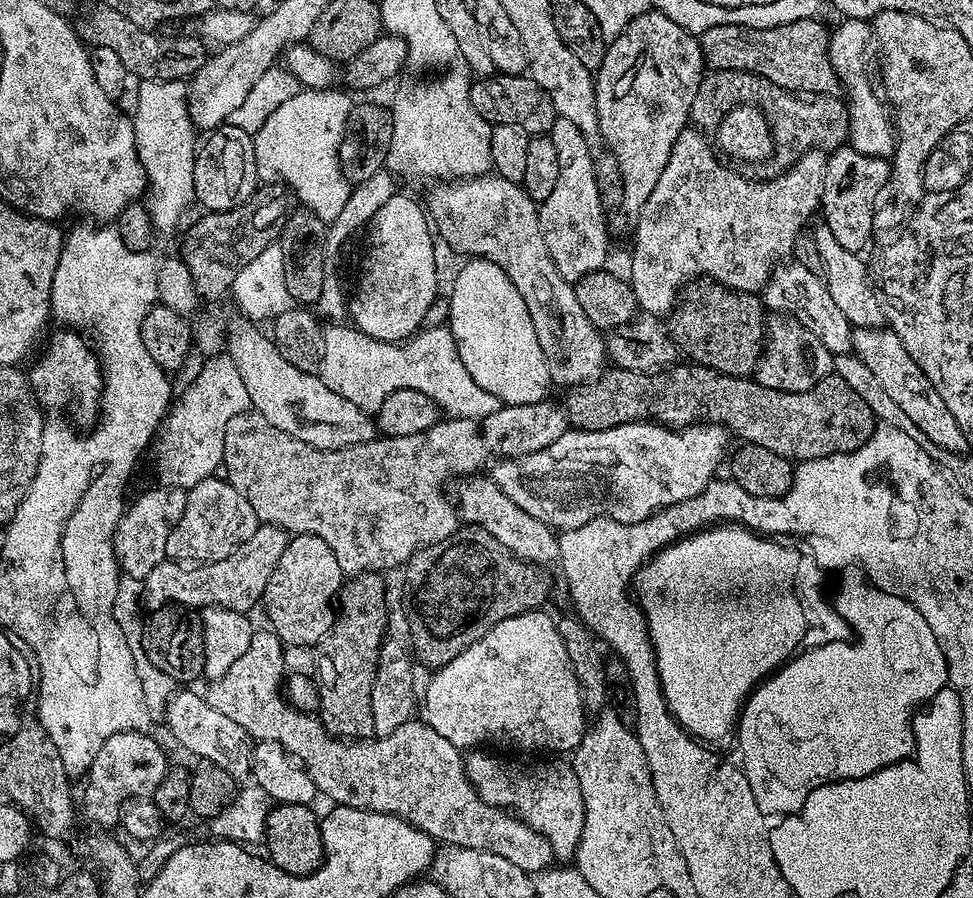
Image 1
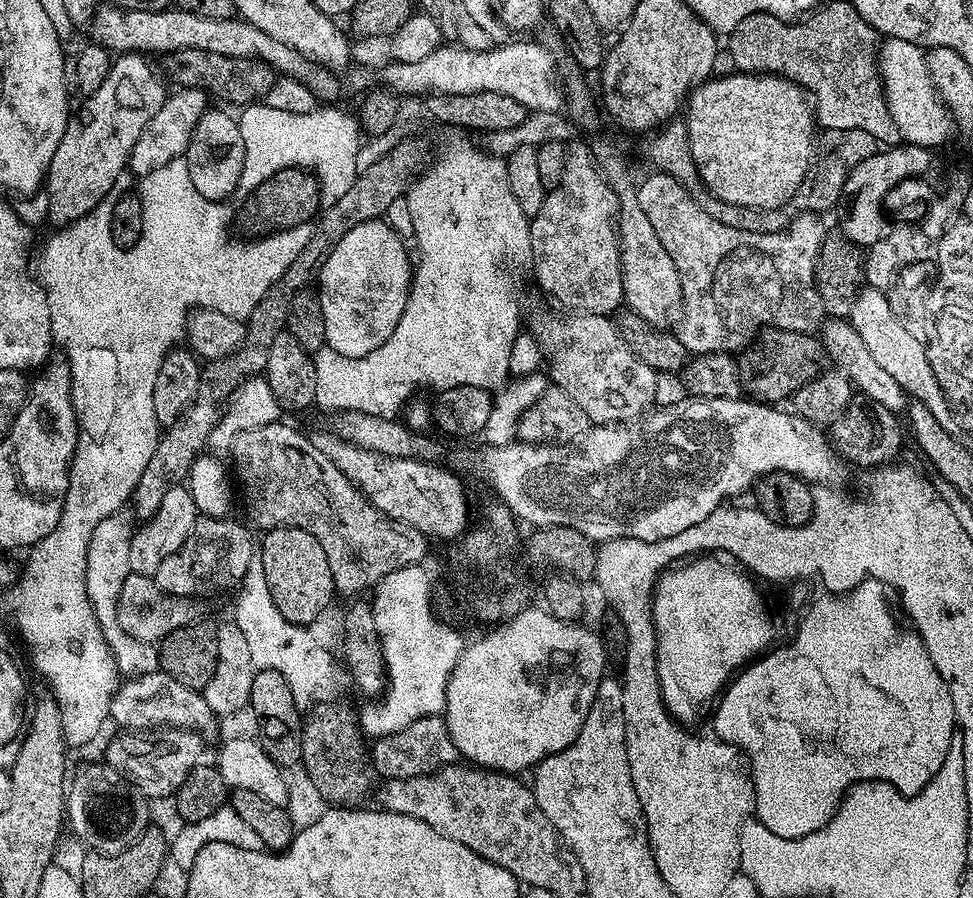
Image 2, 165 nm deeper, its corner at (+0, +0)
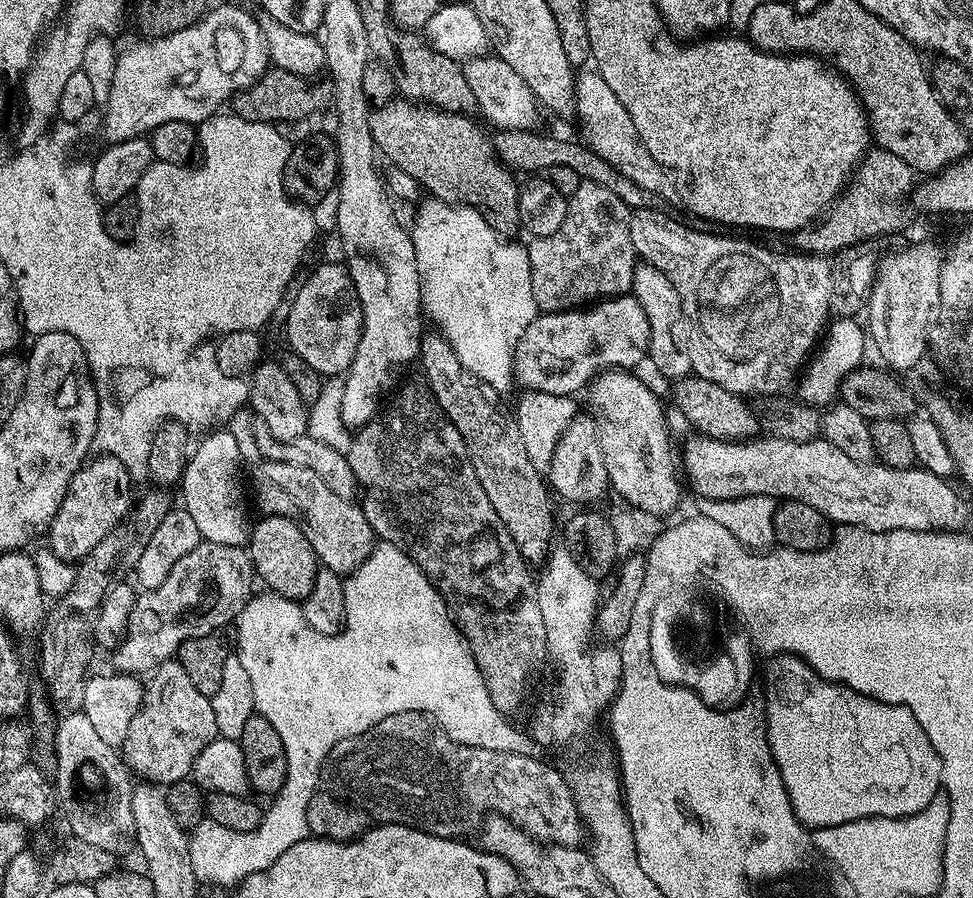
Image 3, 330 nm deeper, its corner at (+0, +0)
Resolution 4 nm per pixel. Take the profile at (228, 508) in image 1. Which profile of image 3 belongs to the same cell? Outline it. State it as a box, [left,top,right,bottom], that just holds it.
[111,540,254,677]

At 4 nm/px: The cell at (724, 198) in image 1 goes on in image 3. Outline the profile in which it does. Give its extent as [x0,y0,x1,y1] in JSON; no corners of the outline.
[630,206,833,398]

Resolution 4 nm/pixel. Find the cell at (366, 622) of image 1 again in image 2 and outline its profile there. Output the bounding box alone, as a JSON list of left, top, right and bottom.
[302,702,374,806]

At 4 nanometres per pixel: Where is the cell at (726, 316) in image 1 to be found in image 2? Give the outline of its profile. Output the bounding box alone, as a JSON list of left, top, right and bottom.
[746,330,829,406]

